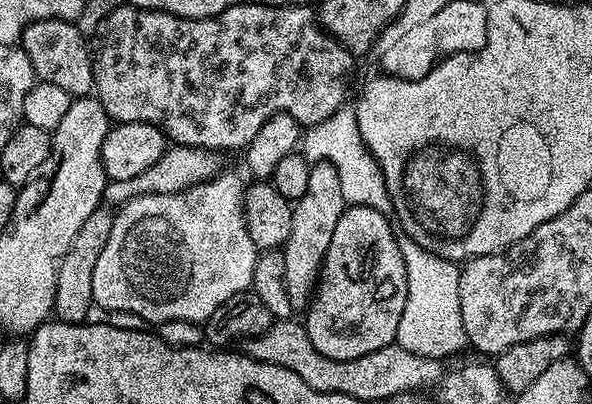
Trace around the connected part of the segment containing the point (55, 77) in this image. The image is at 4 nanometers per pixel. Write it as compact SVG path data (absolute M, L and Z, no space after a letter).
M36 19L22 34L21 48L32 61L35 76L43 83L57 85L72 97L86 97L94 91L92 47L82 36L77 22L68 19Z

